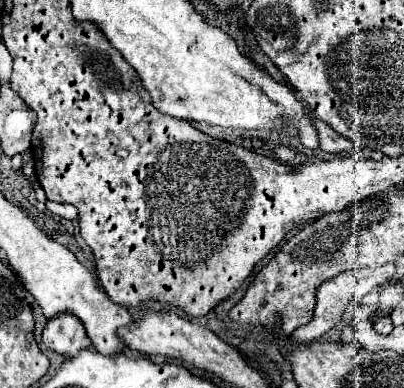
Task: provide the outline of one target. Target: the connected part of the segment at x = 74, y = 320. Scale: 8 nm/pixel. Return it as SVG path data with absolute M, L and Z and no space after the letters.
M69 312L47 320L43 328L43 344L63 356L75 356L79 350L91 346L81 320Z

